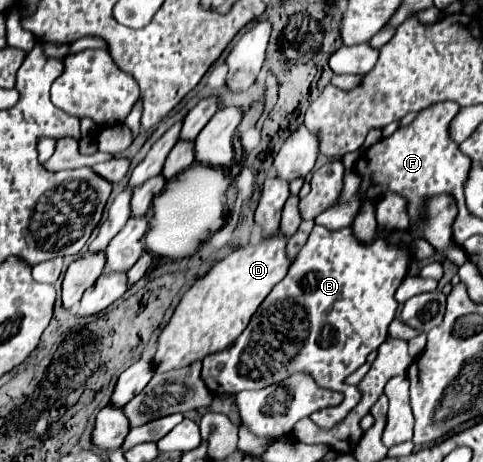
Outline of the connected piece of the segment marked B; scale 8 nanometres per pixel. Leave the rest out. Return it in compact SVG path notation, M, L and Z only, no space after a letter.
M315 225L307 243L297 253L287 277L273 287L267 299L259 305L251 317L247 329L231 343L231 347L211 353L203 359L203 379L213 395L239 393L243 389L263 389L271 383L283 381L283 377L307 371L321 387L341 391L345 395L343 403L331 409L319 411L313 423L321 429L331 429L341 423L347 413L361 401L361 391L357 387L345 385L345 377L357 371L367 355L375 351L387 339L387 327L395 317L397 301L395 291L405 279L411 265L411 249L405 245L391 245L385 237L375 237L371 243L361 243L351 227L331 231Z

